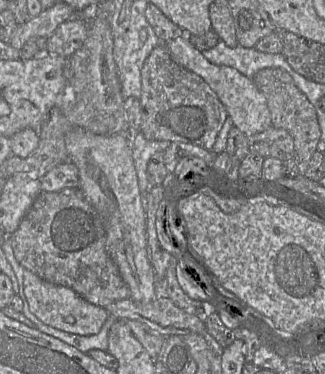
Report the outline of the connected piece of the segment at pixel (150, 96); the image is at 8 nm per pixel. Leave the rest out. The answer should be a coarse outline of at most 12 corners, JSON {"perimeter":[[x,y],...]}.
{"perimeter":[[165,44],[141,69],[140,131],[212,150],[228,113]]}

